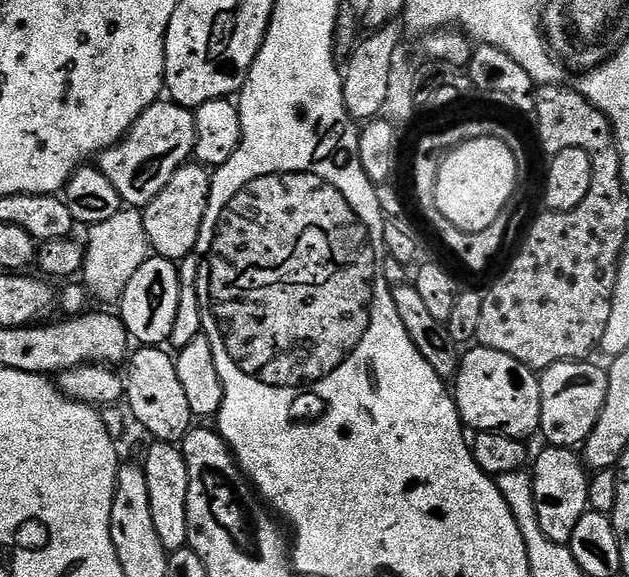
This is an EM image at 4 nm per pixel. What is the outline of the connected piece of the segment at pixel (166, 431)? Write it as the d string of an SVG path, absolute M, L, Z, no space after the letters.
M140 346L135 350L130 352L126 364L125 402L152 440L178 444L192 430L193 416L189 400L185 398L185 389L177 378L174 358L170 354L167 356L162 346Z

